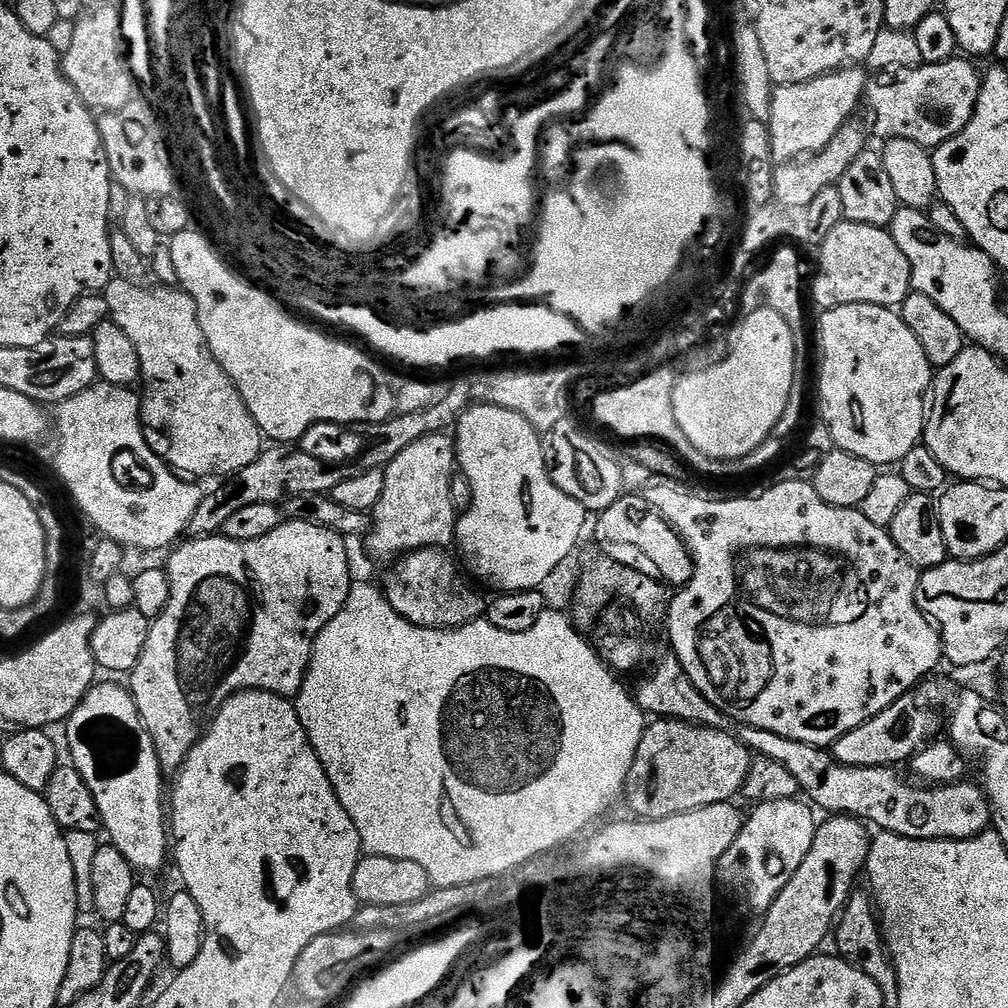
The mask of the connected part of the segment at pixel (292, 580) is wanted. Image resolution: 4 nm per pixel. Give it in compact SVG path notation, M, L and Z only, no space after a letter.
M285 519L278 526L278 530L270 530L266 538L258 538L254 542L234 542L219 534L198 536L177 543L167 553L169 556L166 571L170 580L170 602L166 602L166 610L162 610L162 614L151 621L146 638L146 650L142 650L142 658L138 658L138 666L130 673L132 679L130 691L138 706L138 714L152 736L161 773L179 773L180 767L184 765L184 759L190 754L192 747L199 742L202 725L209 719L214 706L225 704L236 693L273 692L275 696L292 698L299 692L304 676L308 673L308 663L312 660L312 645L316 642L316 636L332 621L334 614L342 610L354 583L352 568L348 565L348 548L344 544L347 544L345 537L330 531L329 528L314 526L310 522Z

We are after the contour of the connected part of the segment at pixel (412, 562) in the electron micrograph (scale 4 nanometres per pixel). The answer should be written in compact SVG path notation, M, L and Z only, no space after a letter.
M420 548L399 557L389 567L393 568L384 576L382 591L406 622L423 628L460 628L485 615L486 600L460 577L461 569L458 564L456 569L448 554L442 548Z

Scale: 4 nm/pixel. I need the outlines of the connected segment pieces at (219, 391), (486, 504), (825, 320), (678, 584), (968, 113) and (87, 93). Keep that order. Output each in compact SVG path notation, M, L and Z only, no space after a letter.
M113 278L102 295L108 303L111 320L120 327L122 334L126 334L126 338L130 338L130 342L134 342L134 350L138 350L142 385L144 384L144 392L140 396L141 421L168 435L168 440L172 443L170 464L175 471L177 468L192 476L227 478L233 472L250 466L250 462L254 462L254 458L258 458L262 451L262 433L242 394L208 349L202 326L198 322L194 298L190 298L190 294L179 287L152 286L149 292L143 292L140 288L143 287L131 280Z
M476 402L460 415L460 421L457 422L454 429L454 443L456 446L456 463L466 482L469 483L470 494L472 495L468 508L462 512L462 515L456 522L456 539L454 544L455 547L460 547L460 552L464 555L465 565L463 564L463 567L465 569L468 567L482 583L489 584L492 588L497 588L495 591L500 594L505 592L531 592L544 586L540 584L546 583L551 578L552 571L575 550L576 543L579 542L580 535L584 532L586 509L574 498L562 494L562 490L558 490L558 486L554 486L546 466L544 441L541 433L537 432L536 427L530 422L526 422L526 418L522 418L522 414L518 414L514 410L506 410L502 406L490 406L489 404Z
M847 304L821 311L819 315L820 344L824 347L824 353L820 356L820 412L824 415L821 416L823 424L828 427L832 435L833 445L839 451L849 452L858 458L866 458L866 462L877 466L899 465L900 460L906 458L906 454L910 454L910 450L914 450L921 443L924 434L926 397L929 395L934 379L932 363L926 358L918 338L914 338L914 333L910 331L910 326L906 326L899 311L873 304Z
M621 495L620 499L599 513L595 520L596 540L607 559L632 568L651 580L658 580L672 590L679 590L690 582L692 556L688 547L676 529L662 518L662 514L645 507L643 495Z
M951 58L937 64L922 63L916 68L877 71L869 79L866 89L866 108L868 104L868 112L872 115L871 135L881 136L881 141L884 142L906 138L910 142L918 142L924 148L934 150L940 144L945 144L947 140L959 134L970 122L976 109L982 76L979 71L976 73L974 66L976 64L971 59L958 59Z
M112 3L90 12L75 21L74 42L70 42L70 50L62 53L64 76L76 87L89 108L101 113L118 112L133 103L132 91L138 88L122 43L120 9Z

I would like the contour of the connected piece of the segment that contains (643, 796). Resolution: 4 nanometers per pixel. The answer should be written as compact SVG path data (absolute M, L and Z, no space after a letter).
M656 718L645 727L638 754L630 766L626 797L633 817L642 820L661 820L667 816L677 816L702 806L714 806L735 801L741 795L746 774L750 770L753 753L740 741L739 735L728 733L724 728L707 728L701 724L691 724L685 720Z

